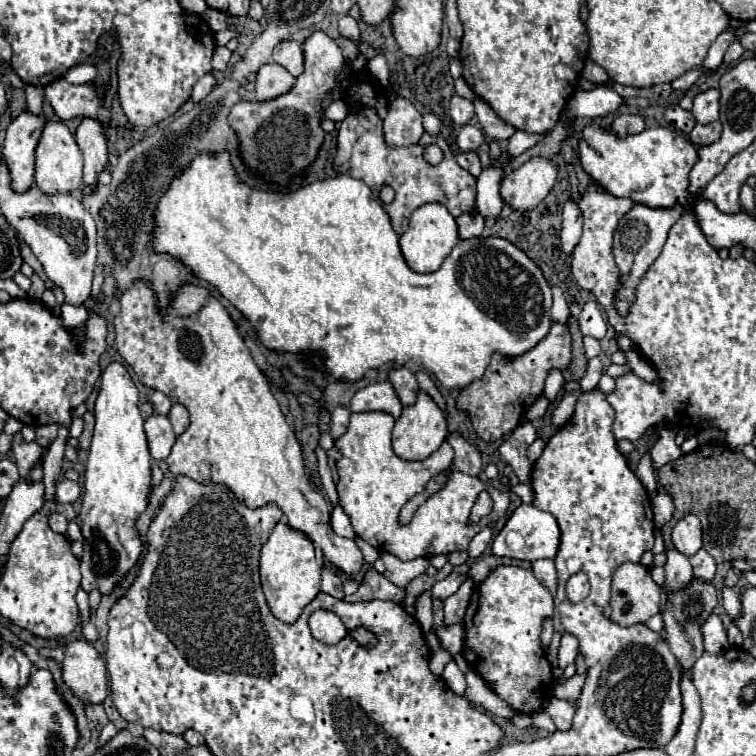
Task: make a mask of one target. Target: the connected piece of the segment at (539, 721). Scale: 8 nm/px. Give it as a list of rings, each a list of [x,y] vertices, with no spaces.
[[[545,711],[533,713],[531,717],[532,724],[538,727],[539,729],[544,729],[550,733],[553,733],[557,730],[554,722]]]

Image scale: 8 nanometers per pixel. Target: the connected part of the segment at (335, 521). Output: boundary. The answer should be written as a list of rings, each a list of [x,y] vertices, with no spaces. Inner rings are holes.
[[[340,503],[332,509],[332,519],[330,519],[330,525],[332,525],[334,533],[338,533],[340,537],[348,537],[348,539],[356,539],[356,537],[358,537],[358,535],[354,533],[354,529],[352,529],[352,523],[350,523],[348,513],[344,511],[344,507],[342,507]]]

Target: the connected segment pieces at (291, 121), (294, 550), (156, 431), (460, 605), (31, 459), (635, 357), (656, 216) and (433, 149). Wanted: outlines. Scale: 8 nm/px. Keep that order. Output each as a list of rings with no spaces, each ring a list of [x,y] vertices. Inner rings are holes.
[[[314,31],[304,43],[304,71],[296,79],[296,85],[276,101],[250,103],[240,101],[232,107],[228,121],[240,139],[240,153],[246,165],[254,171],[264,173],[266,181],[286,185],[292,175],[300,175],[318,153],[324,141],[324,131],[320,129],[320,101],[334,87],[336,77],[344,69],[344,57],[334,39],[324,31]],[[280,111],[298,113],[280,113]]]
[[[280,521],[262,547],[260,577],[262,591],[266,595],[272,615],[282,623],[292,625],[300,617],[302,609],[320,593],[320,569],[314,557],[312,541],[308,541],[304,533],[296,533],[296,529]]]
[[[150,415],[144,423],[144,429],[146,429],[146,437],[148,437],[152,457],[156,461],[166,461],[172,445],[176,443],[176,435],[172,431],[172,425],[170,425],[168,417]]]
[[[466,579],[460,589],[448,597],[444,601],[444,621],[446,625],[452,625],[452,623],[462,623],[462,617],[466,613],[466,607],[468,607],[468,601],[470,601],[470,595],[474,591],[474,581],[472,579]]]
[[[20,433],[14,435],[12,439],[12,453],[14,453],[14,461],[18,465],[18,471],[20,471],[20,477],[24,479],[28,475],[28,471],[40,461],[42,457],[42,447],[32,441],[32,443],[26,443],[24,437]]]
[[[630,349],[630,351],[622,351],[624,353],[624,357],[626,357],[626,365],[638,375],[638,377],[642,377],[642,379],[646,379],[646,381],[654,381],[656,379],[656,371],[654,371],[654,367],[650,365],[650,361],[642,355],[642,353],[638,353],[638,351],[634,351],[634,349]]]
[[[636,203],[632,207],[632,211],[620,221],[620,225],[618,225],[616,233],[614,233],[614,257],[616,257],[616,263],[620,267],[622,283],[624,283],[624,287],[620,289],[618,299],[614,303],[620,315],[628,313],[628,305],[634,301],[634,287],[640,283],[642,275],[646,273],[646,269],[660,255],[660,251],[662,251],[662,247],[664,247],[664,243],[668,239],[670,227],[680,219],[682,213],[684,213],[684,205],[682,203],[676,203],[672,207],[662,207],[662,209]]]
[[[429,145],[424,148],[424,159],[431,165],[439,164],[443,159],[443,152],[437,145]]]

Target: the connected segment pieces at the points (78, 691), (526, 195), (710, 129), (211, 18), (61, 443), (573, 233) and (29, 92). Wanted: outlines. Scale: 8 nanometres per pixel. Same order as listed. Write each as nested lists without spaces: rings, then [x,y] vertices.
[[[72,641],[66,645],[62,661],[62,681],[72,689],[82,703],[100,705],[108,695],[106,665],[100,653],[86,641]]]
[[[532,157],[502,181],[502,199],[516,211],[534,209],[554,187],[558,167],[546,157]]]
[[[714,121],[714,123],[708,123],[708,125],[696,125],[696,127],[690,131],[688,139],[692,141],[692,145],[704,147],[704,145],[714,143],[714,141],[720,137],[720,131],[722,131],[720,121]]]
[[[208,9],[208,13],[204,13],[202,17],[210,25],[212,31],[224,31],[224,29],[228,29],[228,21],[226,21],[226,15],[222,11]]]
[[[60,425],[58,427],[58,437],[54,443],[48,447],[44,455],[44,487],[46,487],[46,501],[54,501],[54,485],[60,477],[62,471],[62,461],[64,461],[64,449],[66,449],[66,439],[70,437],[68,427]]]
[[[574,201],[564,203],[562,215],[564,215],[564,221],[562,221],[562,231],[560,231],[560,243],[562,243],[562,251],[570,255],[582,235],[582,215],[576,209]]]
[[[28,85],[26,87],[26,101],[28,101],[28,109],[32,115],[40,115],[42,113],[42,101],[44,101],[44,93],[40,87]]]

